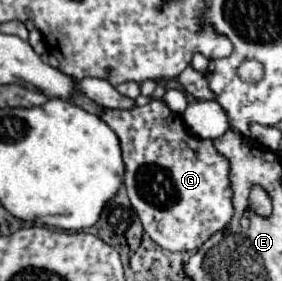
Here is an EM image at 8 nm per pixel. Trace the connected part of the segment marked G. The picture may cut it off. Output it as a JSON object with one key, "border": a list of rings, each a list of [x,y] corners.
{"border":[[[151,99],[143,107],[125,109],[103,109],[99,115],[119,137],[121,153],[125,163],[123,185],[127,187],[127,195],[131,199],[133,209],[137,211],[143,229],[149,237],[169,251],[191,251],[199,249],[213,233],[221,231],[231,215],[231,187],[229,187],[229,163],[223,155],[219,155],[209,139],[199,139],[189,133],[181,115],[167,109],[159,99]]]}

